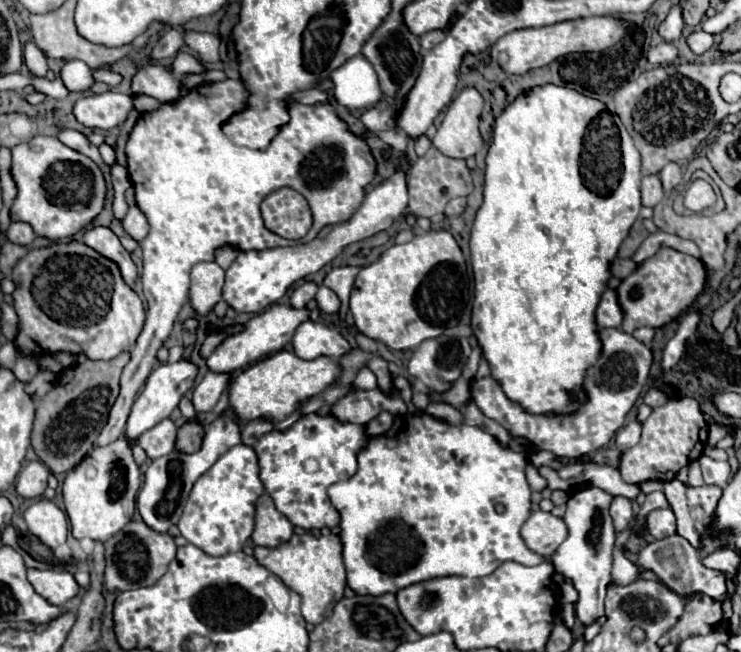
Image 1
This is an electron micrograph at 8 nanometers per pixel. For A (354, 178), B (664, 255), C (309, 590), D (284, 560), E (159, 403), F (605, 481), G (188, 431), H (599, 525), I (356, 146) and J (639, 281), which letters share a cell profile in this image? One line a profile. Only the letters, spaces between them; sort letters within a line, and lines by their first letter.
A I
B J
C D
E
F
G
H

